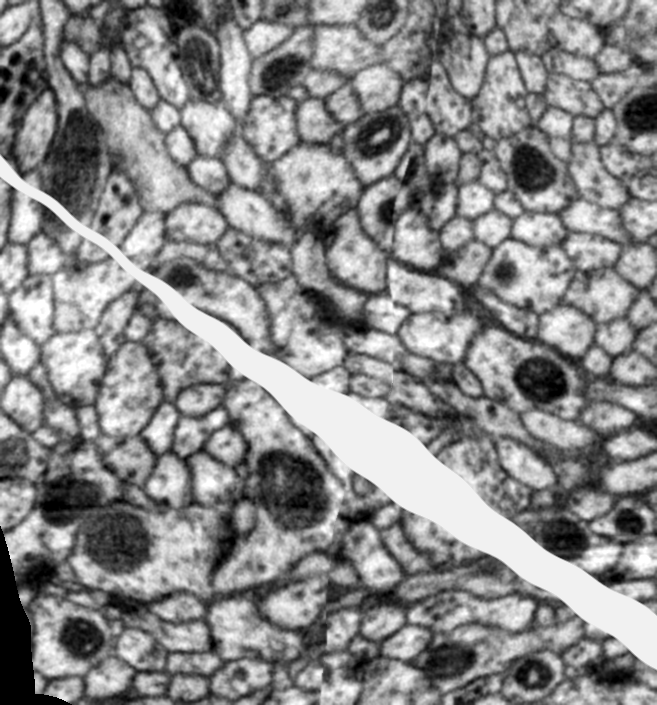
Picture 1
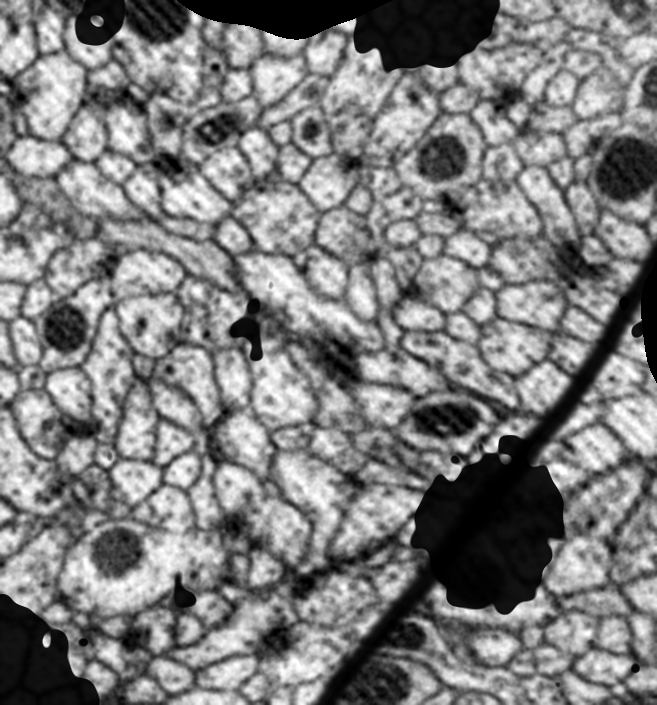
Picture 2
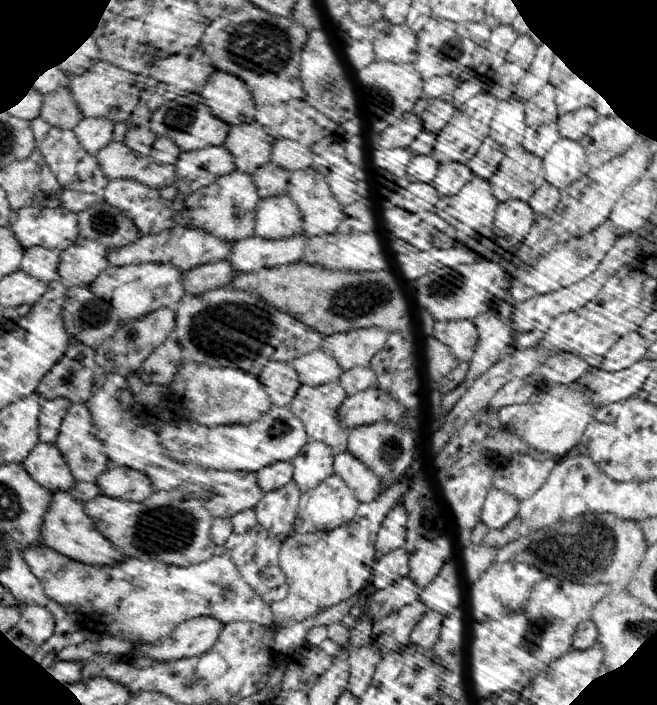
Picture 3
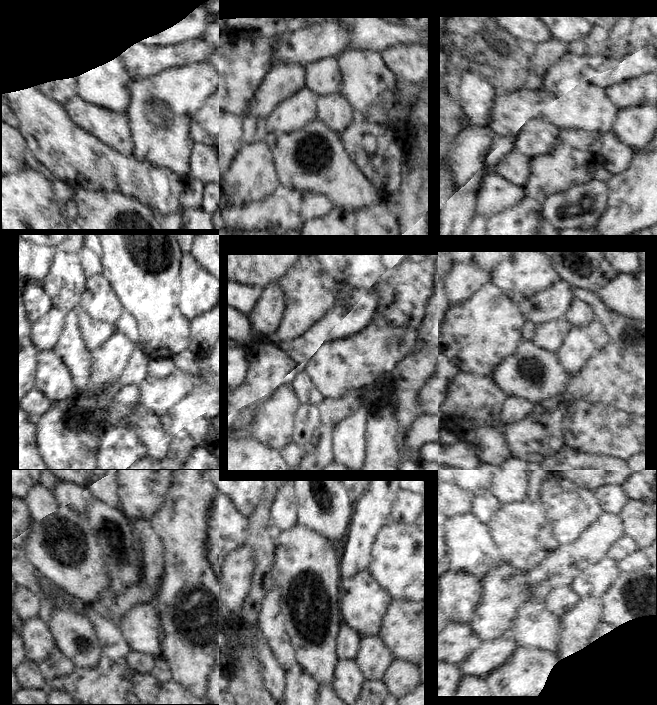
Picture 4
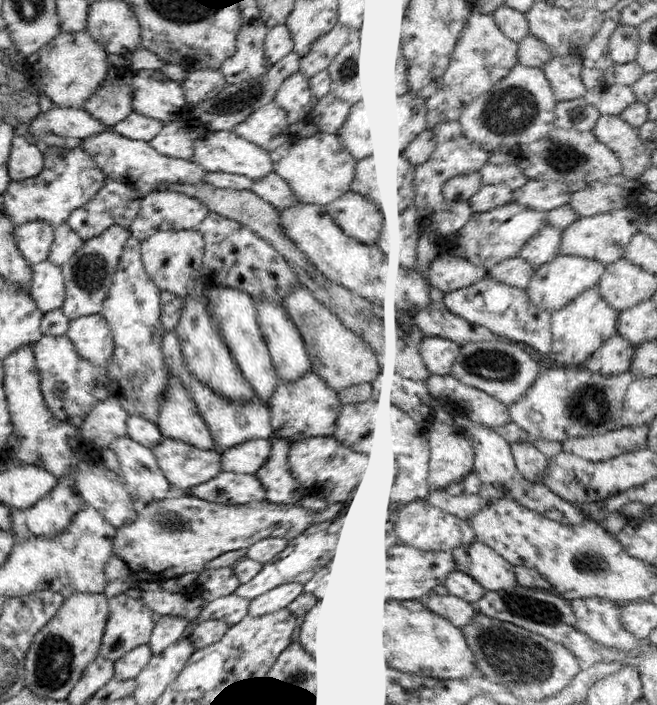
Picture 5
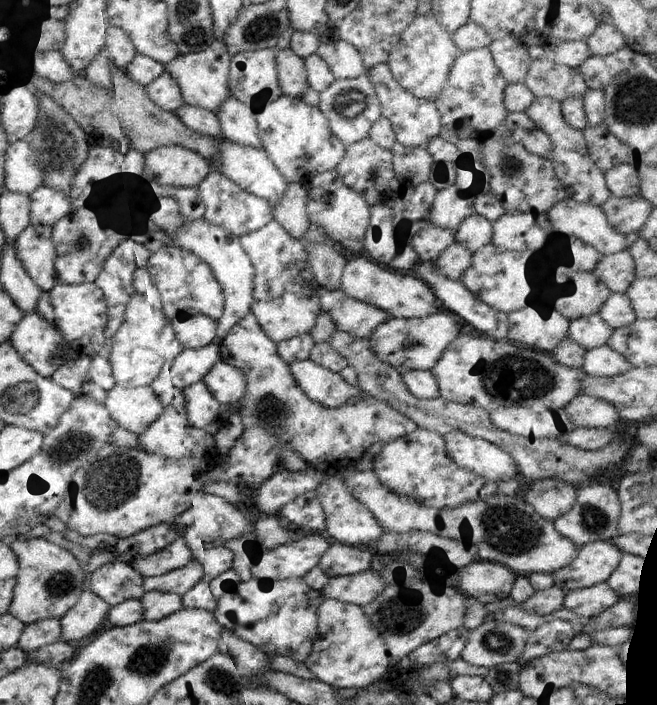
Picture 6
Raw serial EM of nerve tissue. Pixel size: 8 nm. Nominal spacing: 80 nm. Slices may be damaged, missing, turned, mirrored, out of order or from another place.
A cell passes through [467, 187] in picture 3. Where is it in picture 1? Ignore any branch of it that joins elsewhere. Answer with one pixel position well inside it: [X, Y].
[568, 331]

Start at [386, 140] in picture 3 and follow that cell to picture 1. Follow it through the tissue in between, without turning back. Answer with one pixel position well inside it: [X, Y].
[492, 175]

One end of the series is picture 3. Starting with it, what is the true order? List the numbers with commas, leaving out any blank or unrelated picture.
3, 5, 2, 4, 6, 1

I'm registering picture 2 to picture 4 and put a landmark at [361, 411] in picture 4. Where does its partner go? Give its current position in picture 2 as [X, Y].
[336, 379]

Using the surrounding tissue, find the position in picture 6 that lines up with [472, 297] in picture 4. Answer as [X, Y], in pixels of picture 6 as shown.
[265, 132]

